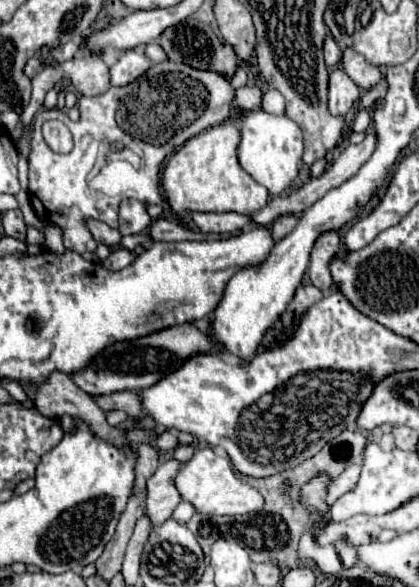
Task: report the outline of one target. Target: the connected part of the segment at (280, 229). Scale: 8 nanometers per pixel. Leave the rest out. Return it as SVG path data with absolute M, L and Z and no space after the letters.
M283 215L283 217L277 217L275 223L271 225L271 233L273 233L275 241L283 239L283 237L297 225L297 221L299 221L299 219L297 219L295 215Z

